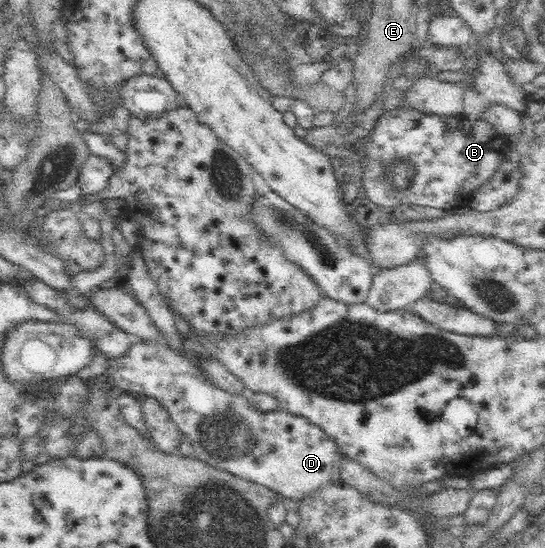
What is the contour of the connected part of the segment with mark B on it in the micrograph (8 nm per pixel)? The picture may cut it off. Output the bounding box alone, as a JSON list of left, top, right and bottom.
[364,107,510,212]

